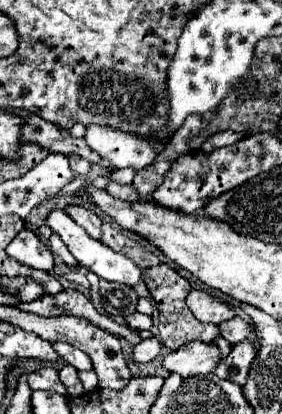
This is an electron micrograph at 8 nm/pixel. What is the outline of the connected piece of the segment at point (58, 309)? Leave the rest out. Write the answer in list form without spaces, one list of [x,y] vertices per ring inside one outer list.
[[[74,289],[60,291],[56,296],[43,296],[30,303],[20,303],[18,308],[43,317],[61,315],[83,317],[114,335],[126,338],[131,346],[135,346],[142,341],[136,333],[125,326],[99,314],[90,300]]]

